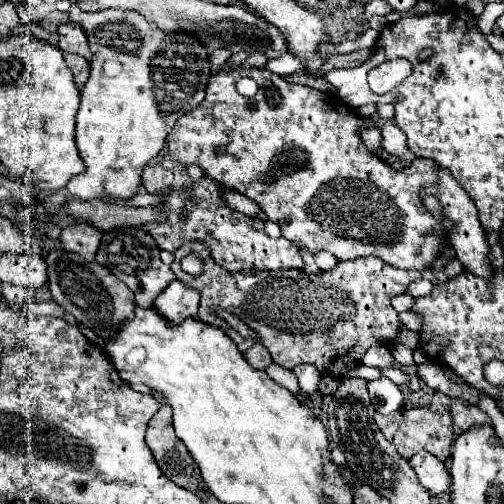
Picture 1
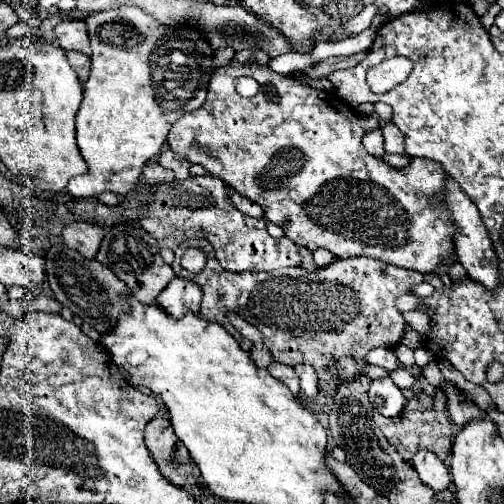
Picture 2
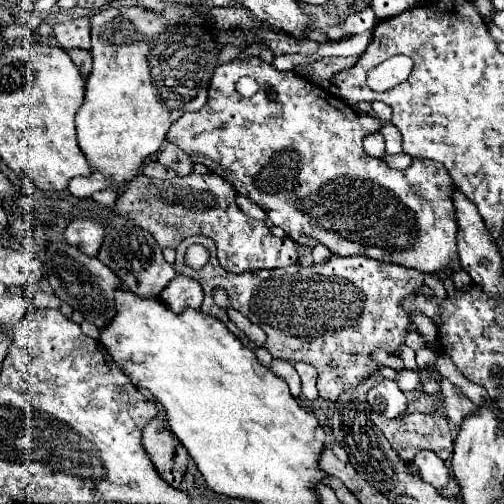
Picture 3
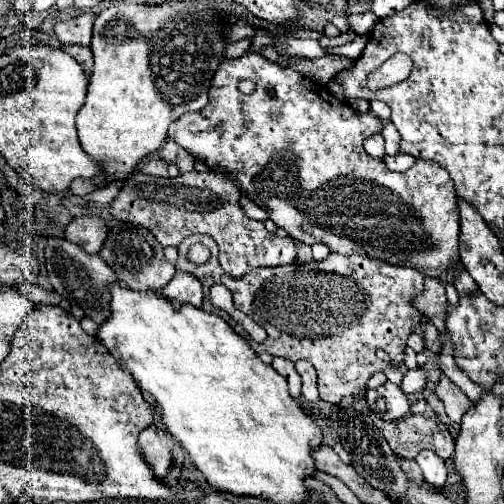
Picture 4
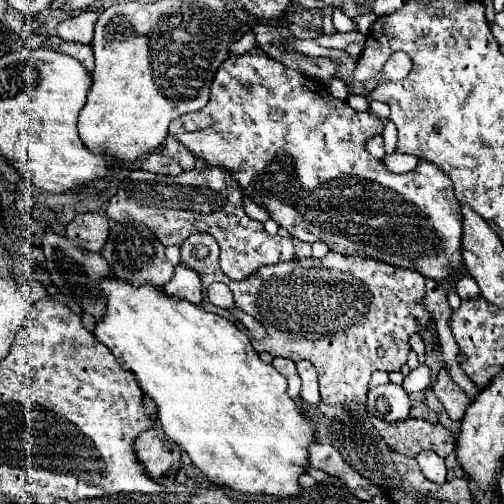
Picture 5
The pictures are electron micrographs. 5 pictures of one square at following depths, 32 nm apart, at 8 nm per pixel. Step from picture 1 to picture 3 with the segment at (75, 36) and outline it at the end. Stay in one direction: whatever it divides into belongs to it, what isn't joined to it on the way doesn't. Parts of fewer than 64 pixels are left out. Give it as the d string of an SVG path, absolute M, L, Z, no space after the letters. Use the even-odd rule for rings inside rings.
M80 16L80 18L72 18L72 20L54 24L54 36L60 48L90 50L90 24L88 22L90 22L88 16Z

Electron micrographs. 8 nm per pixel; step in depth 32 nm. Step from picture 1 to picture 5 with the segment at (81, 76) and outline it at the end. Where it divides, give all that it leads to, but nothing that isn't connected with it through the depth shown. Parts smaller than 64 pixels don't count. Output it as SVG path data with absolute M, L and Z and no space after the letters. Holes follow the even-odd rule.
M62 42L60 50L64 54L70 54L72 58L76 58L88 72L94 70L94 56L92 56L92 48L88 44L76 44L76 42Z

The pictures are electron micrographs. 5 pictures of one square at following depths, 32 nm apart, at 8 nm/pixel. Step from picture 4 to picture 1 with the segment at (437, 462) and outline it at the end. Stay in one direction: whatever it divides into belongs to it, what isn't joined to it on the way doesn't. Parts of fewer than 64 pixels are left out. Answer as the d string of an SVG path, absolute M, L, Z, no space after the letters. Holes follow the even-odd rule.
M418 452L416 456L412 456L410 466L414 468L418 482L430 492L430 496L446 492L450 488L450 474L446 466L430 452Z

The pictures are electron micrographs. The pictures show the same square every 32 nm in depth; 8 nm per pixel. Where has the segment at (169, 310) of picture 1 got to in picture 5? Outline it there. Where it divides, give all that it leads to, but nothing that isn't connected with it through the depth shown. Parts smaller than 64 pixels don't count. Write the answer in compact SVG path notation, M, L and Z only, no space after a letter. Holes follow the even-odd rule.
M176 266L174 278L162 288L162 292L166 296L174 296L192 304L200 304L202 302L202 284L200 284L200 276L194 270L188 270L184 266Z

